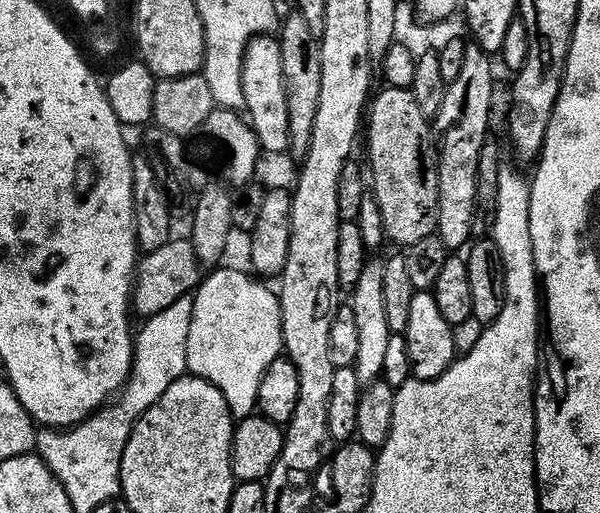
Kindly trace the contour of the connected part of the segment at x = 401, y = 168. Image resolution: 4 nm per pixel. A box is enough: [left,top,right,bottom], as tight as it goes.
[364,86,438,248]

